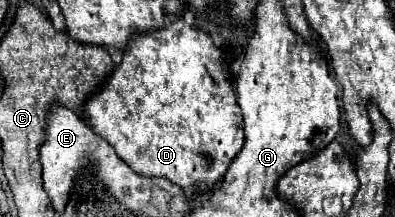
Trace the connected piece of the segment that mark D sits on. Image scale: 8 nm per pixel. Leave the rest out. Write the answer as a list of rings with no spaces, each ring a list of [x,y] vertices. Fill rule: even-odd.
[[[183,20],[159,30],[135,32],[127,42],[121,64],[83,102],[83,116],[91,130],[105,138],[137,174],[167,178],[183,186],[185,194],[193,194],[195,186],[199,186],[199,192],[207,192],[225,176],[227,166],[243,146],[241,108],[223,60],[223,48],[215,46],[207,32],[187,26]],[[205,152],[211,154],[211,164],[203,160],[201,154]]]

